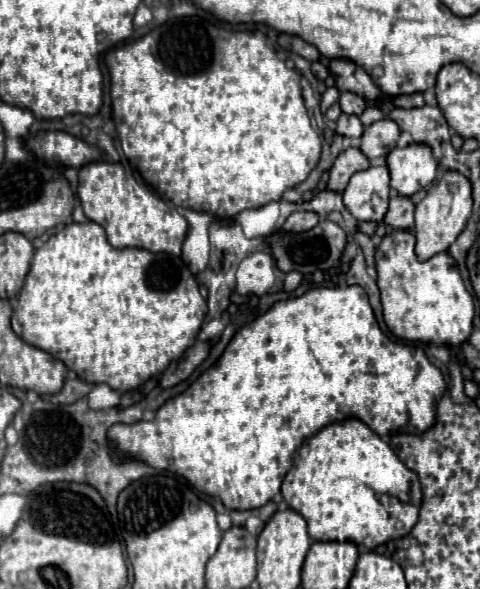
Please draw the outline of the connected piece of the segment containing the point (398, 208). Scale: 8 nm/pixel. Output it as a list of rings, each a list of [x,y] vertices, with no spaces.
[[[394,198],[390,200],[390,208],[384,216],[384,224],[390,230],[406,230],[414,228],[414,202],[410,198]]]

